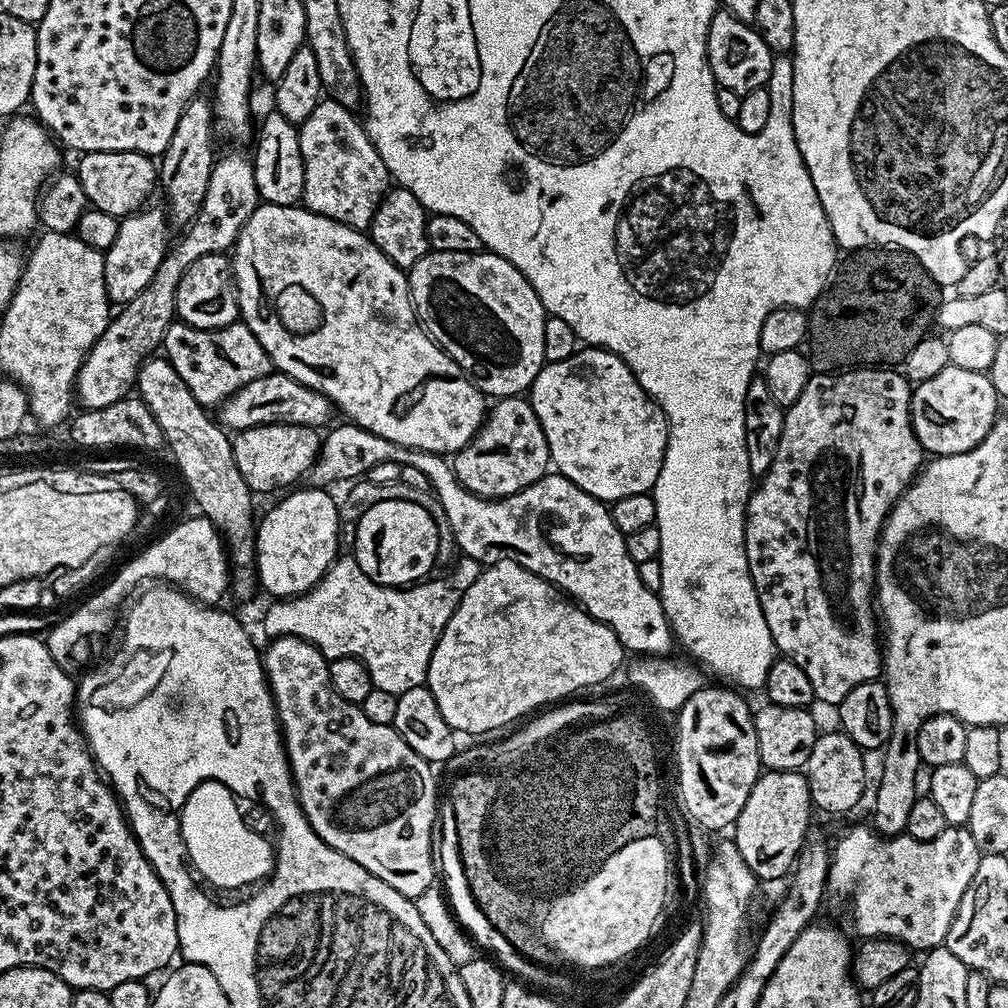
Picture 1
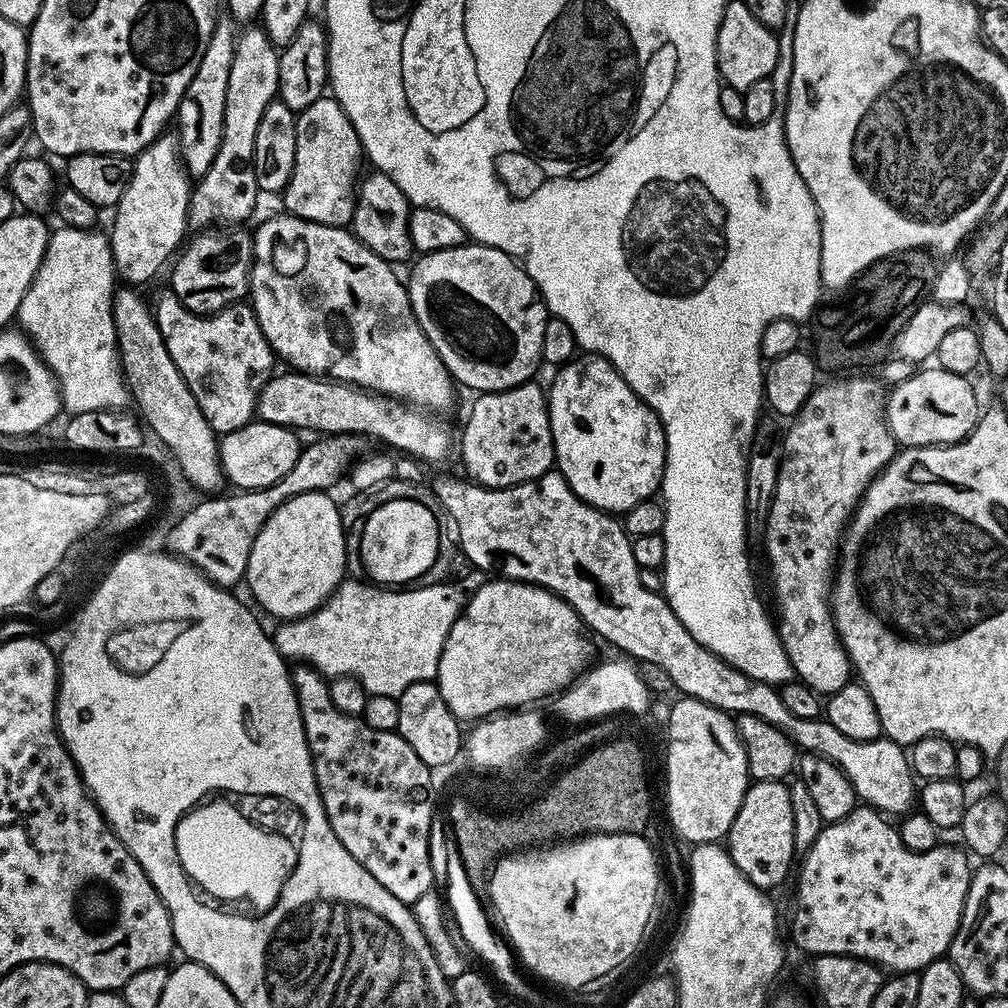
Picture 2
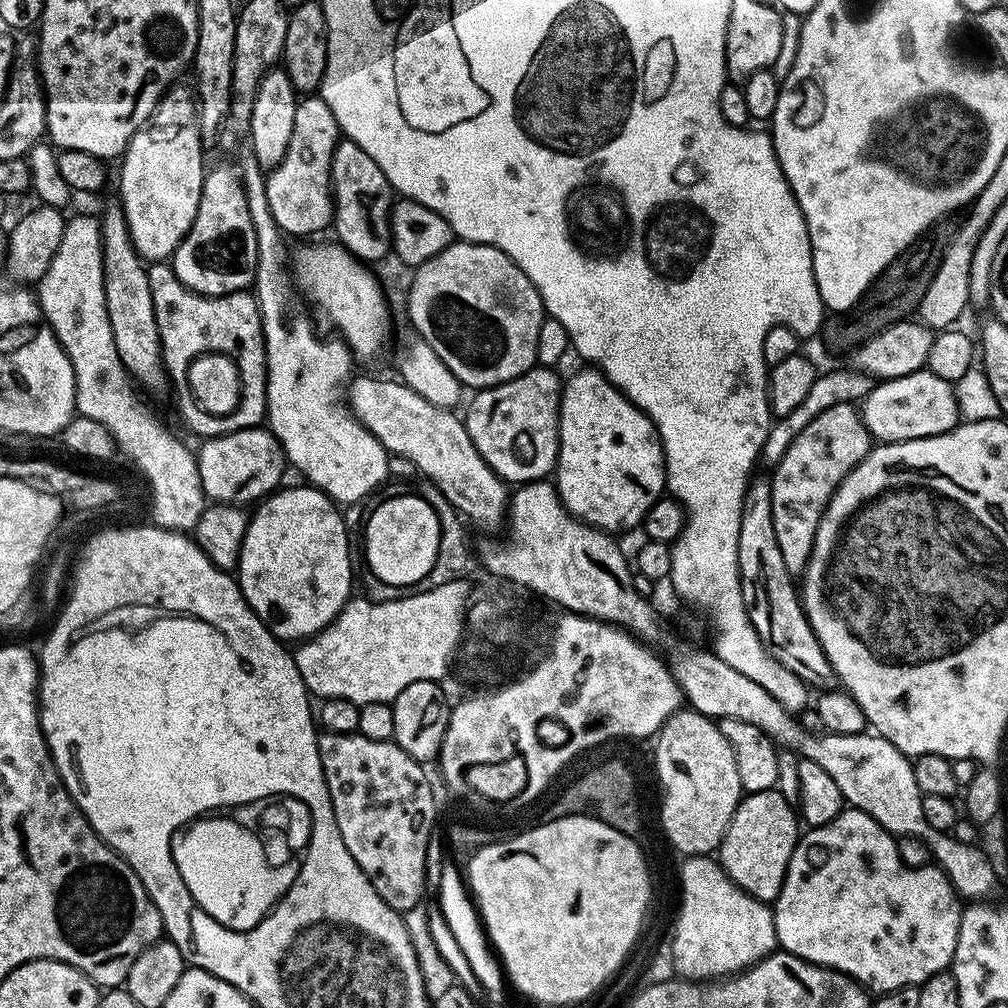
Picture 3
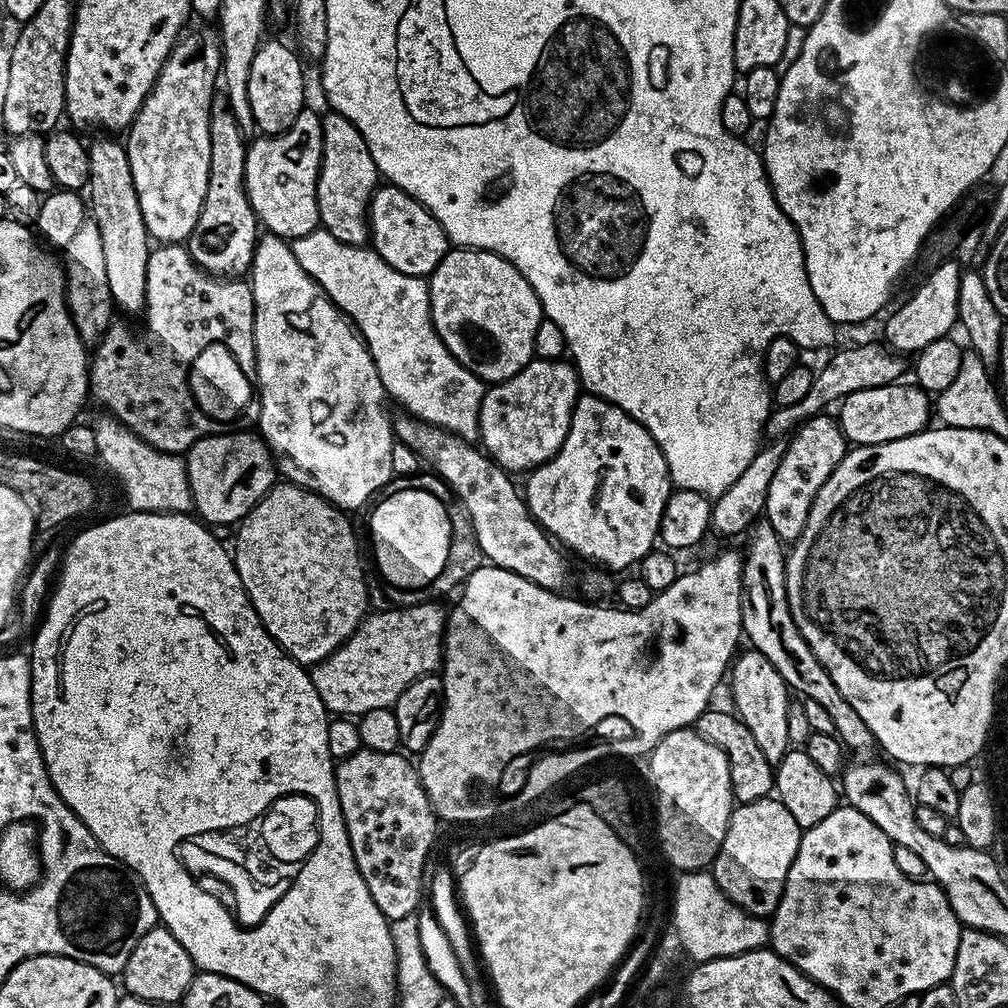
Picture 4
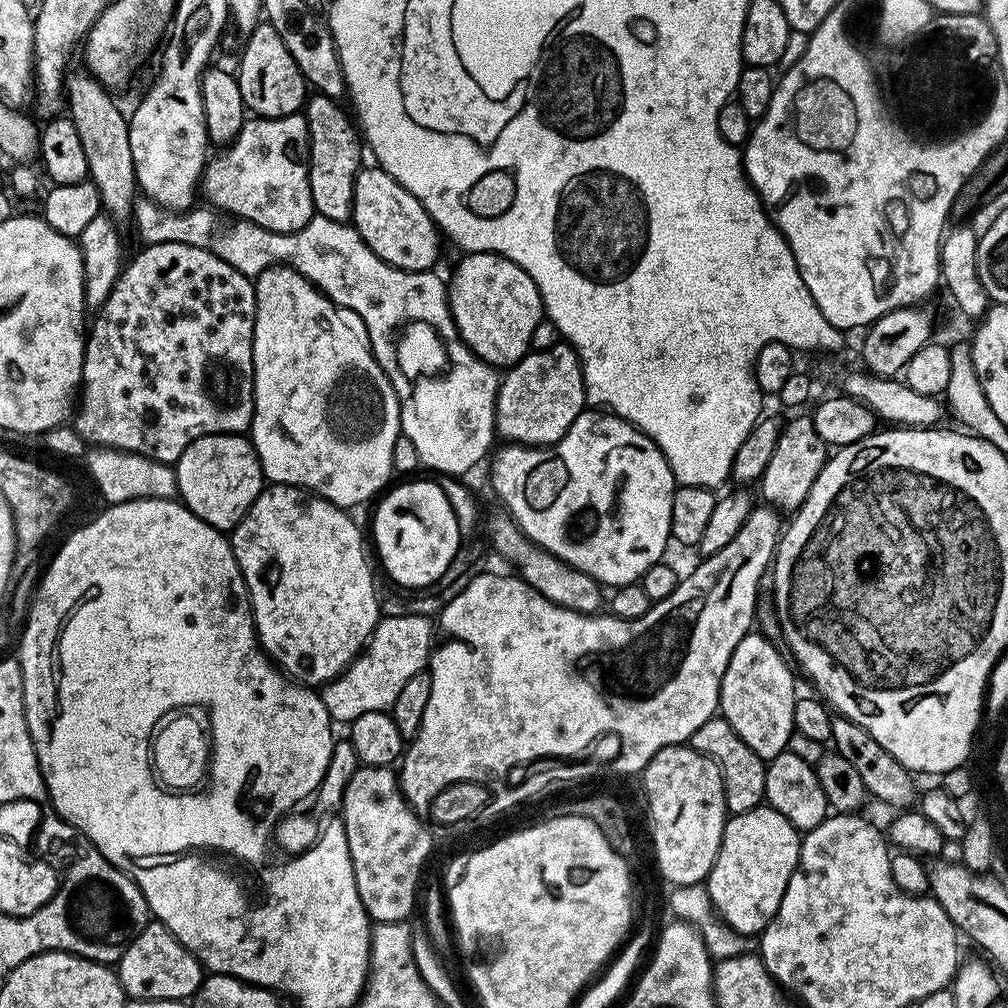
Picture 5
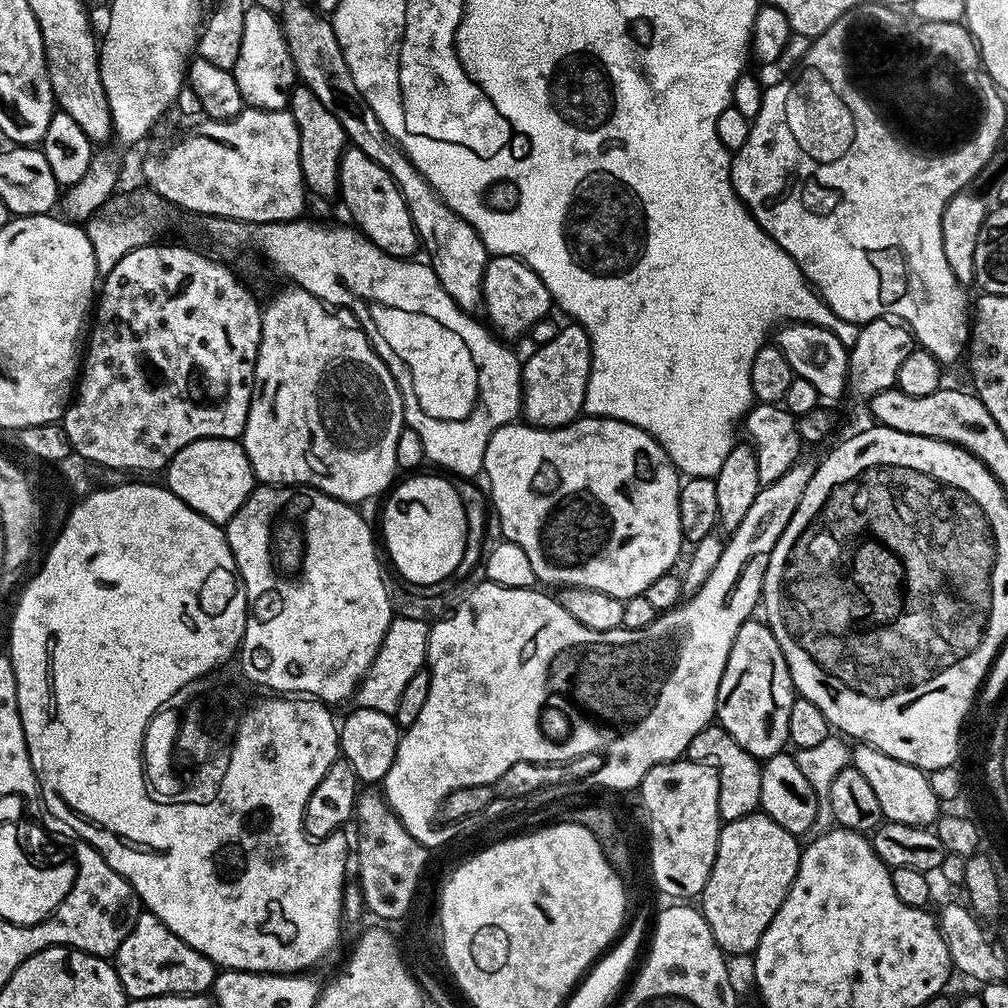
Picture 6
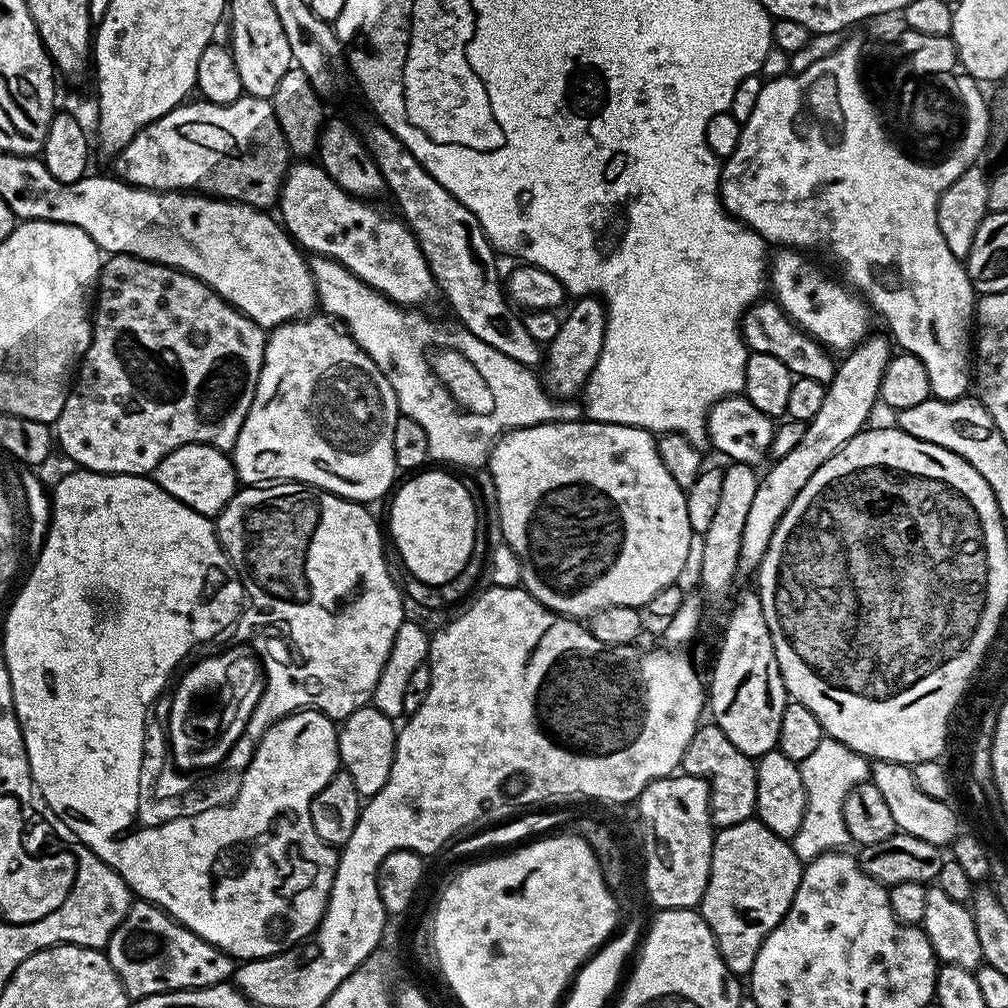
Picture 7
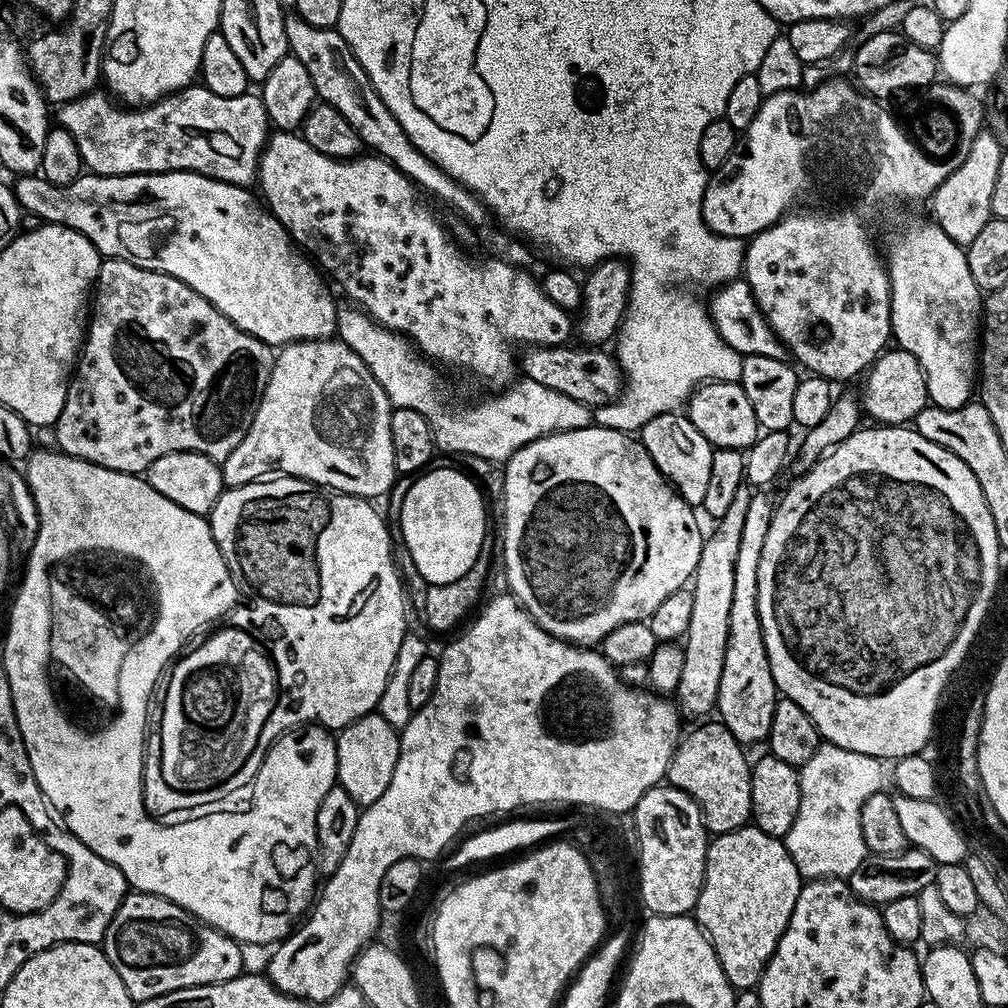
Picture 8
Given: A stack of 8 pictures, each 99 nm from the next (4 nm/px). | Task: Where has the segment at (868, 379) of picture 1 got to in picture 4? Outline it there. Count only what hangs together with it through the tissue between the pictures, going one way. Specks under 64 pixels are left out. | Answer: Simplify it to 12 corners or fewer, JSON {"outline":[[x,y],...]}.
{"outline":[[821,414],[800,424],[766,494],[774,534],[794,542],[850,444]]}

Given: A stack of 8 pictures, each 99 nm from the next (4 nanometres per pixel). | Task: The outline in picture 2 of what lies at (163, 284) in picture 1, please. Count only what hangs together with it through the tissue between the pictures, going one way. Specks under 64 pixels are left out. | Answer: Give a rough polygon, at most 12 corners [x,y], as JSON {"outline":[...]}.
{"outline":[[239,33],[222,143],[193,187],[188,225],[238,226],[260,191],[254,139],[279,95],[279,51]]}

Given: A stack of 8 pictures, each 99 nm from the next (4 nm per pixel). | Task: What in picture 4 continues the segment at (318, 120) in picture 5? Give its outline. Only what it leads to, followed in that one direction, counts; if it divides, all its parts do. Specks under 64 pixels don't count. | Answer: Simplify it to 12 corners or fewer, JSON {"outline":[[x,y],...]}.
{"outline":[[329,111],[316,183],[320,224],[370,240],[380,171],[350,118]]}

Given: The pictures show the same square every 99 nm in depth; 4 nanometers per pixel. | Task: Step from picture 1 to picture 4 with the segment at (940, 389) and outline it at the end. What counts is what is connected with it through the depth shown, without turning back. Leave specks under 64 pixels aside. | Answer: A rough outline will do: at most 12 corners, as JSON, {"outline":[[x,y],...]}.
{"outline":[[905,382],[863,388],[839,403],[851,445],[923,431],[927,392]]}

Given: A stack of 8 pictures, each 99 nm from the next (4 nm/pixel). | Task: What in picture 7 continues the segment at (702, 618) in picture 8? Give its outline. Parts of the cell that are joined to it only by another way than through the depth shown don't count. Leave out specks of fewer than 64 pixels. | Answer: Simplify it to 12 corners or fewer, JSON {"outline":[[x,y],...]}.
{"outline":[[723,469],[718,514],[699,545],[700,584],[720,596],[738,576],[760,476]]}

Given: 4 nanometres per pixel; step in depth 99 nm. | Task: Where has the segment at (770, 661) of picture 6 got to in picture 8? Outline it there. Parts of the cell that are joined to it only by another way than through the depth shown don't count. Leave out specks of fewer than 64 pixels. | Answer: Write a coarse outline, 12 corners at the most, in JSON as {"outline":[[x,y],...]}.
{"outline":[[774,500],[746,509],[716,699],[744,746],[767,741],[778,699],[758,618]]}

